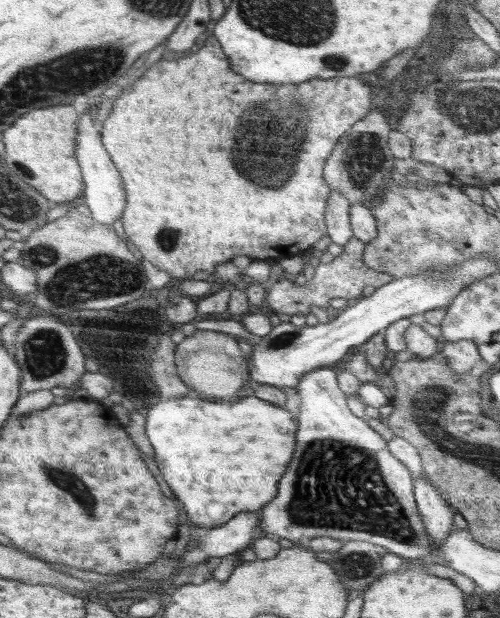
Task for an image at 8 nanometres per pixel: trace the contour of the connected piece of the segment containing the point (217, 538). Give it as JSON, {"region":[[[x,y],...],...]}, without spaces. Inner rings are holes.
{"region":[[[241,512],[234,515],[227,523],[210,528],[205,540],[193,545],[204,549],[209,557],[225,557],[248,547],[253,531],[260,525],[260,513]]]}

